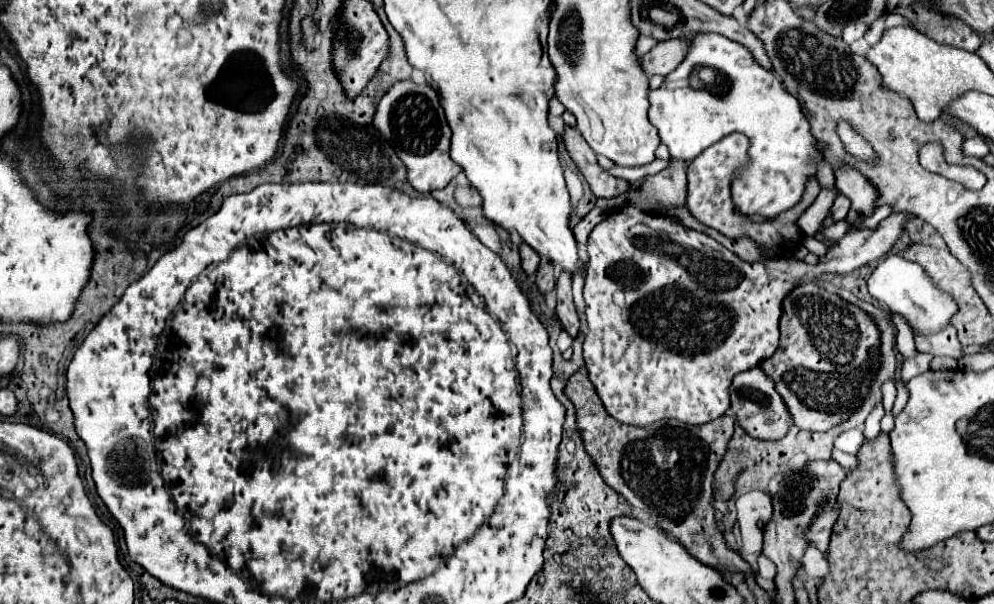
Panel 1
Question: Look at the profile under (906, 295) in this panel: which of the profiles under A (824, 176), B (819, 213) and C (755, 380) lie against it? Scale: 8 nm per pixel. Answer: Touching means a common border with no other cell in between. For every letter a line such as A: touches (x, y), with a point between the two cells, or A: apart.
A: apart
B: apart
C: apart

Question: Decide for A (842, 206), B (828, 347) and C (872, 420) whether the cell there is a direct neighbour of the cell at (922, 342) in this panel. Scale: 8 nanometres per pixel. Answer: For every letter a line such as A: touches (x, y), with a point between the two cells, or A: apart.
A: apart
B: apart
C: apart

